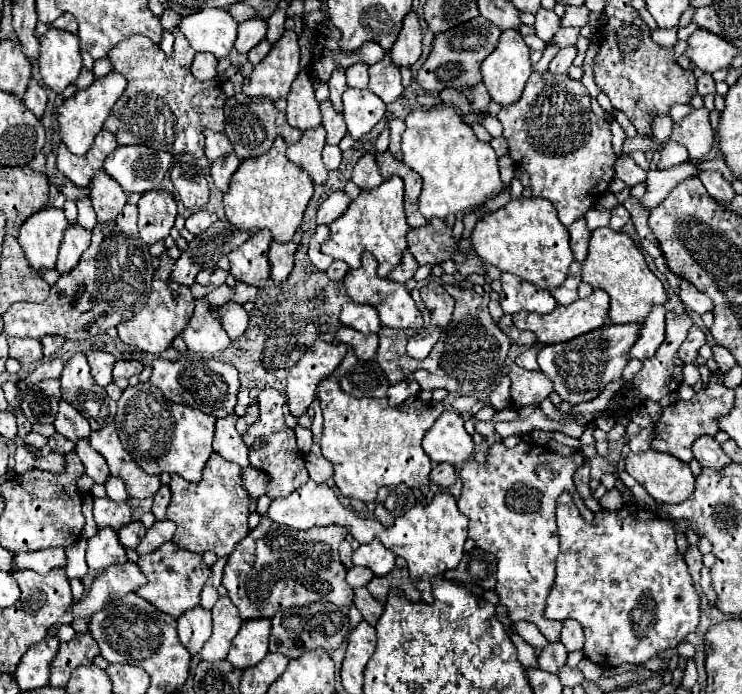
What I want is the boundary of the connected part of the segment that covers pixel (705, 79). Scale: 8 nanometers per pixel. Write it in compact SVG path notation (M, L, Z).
M702 74L698 78L698 94L706 96L706 94L714 94L714 80L710 74Z

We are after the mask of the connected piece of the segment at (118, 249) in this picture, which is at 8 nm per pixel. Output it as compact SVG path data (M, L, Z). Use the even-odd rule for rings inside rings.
M128 202L116 220L96 224L92 230L92 242L80 258L80 264L76 264L72 272L58 278L46 302L16 302L6 310L2 316L4 334L20 338L58 334L70 340L90 340L140 312L152 292L154 268L150 264L150 246L140 240L136 220L138 210Z

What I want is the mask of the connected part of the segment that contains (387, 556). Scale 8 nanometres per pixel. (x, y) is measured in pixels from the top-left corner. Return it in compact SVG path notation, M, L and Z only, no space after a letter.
M374 538L370 544L362 544L356 550L352 560L356 566L368 566L376 576L384 576L394 568L396 556L388 552L384 544L380 544L380 538Z

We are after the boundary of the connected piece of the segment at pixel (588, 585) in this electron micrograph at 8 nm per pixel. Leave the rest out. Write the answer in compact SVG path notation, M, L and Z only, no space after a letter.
M562 492L556 502L556 522L560 536L560 554L556 560L556 580L546 598L544 618L578 620L586 634L584 654L594 664L616 668L624 662L646 662L652 654L674 648L682 638L696 630L700 622L700 598L692 586L686 564L676 552L676 534L692 528L690 520L664 520L652 510L626 504L616 512L602 510L592 522L582 520L572 496Z

